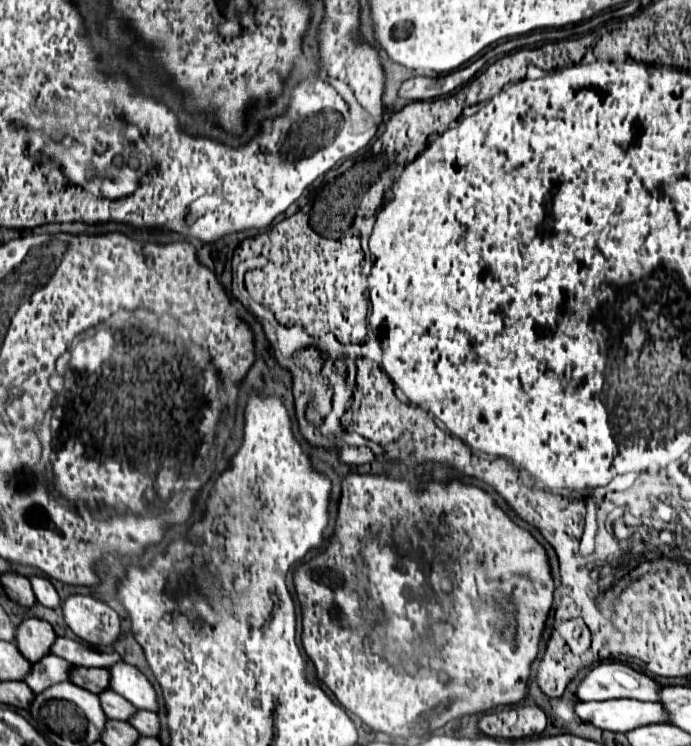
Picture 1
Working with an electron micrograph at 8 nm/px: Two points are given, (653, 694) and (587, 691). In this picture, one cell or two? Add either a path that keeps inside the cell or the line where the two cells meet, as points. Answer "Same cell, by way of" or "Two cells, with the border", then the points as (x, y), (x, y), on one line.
Same cell, by way of (610, 694)

